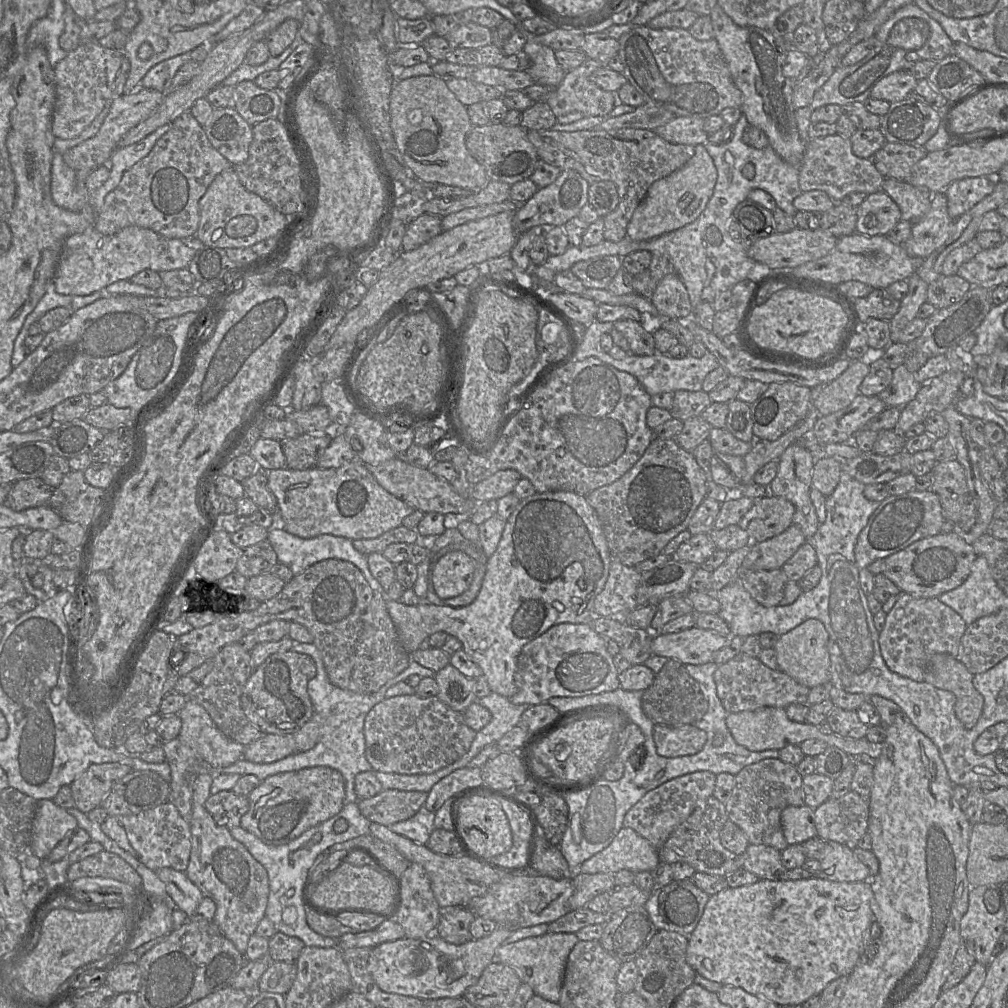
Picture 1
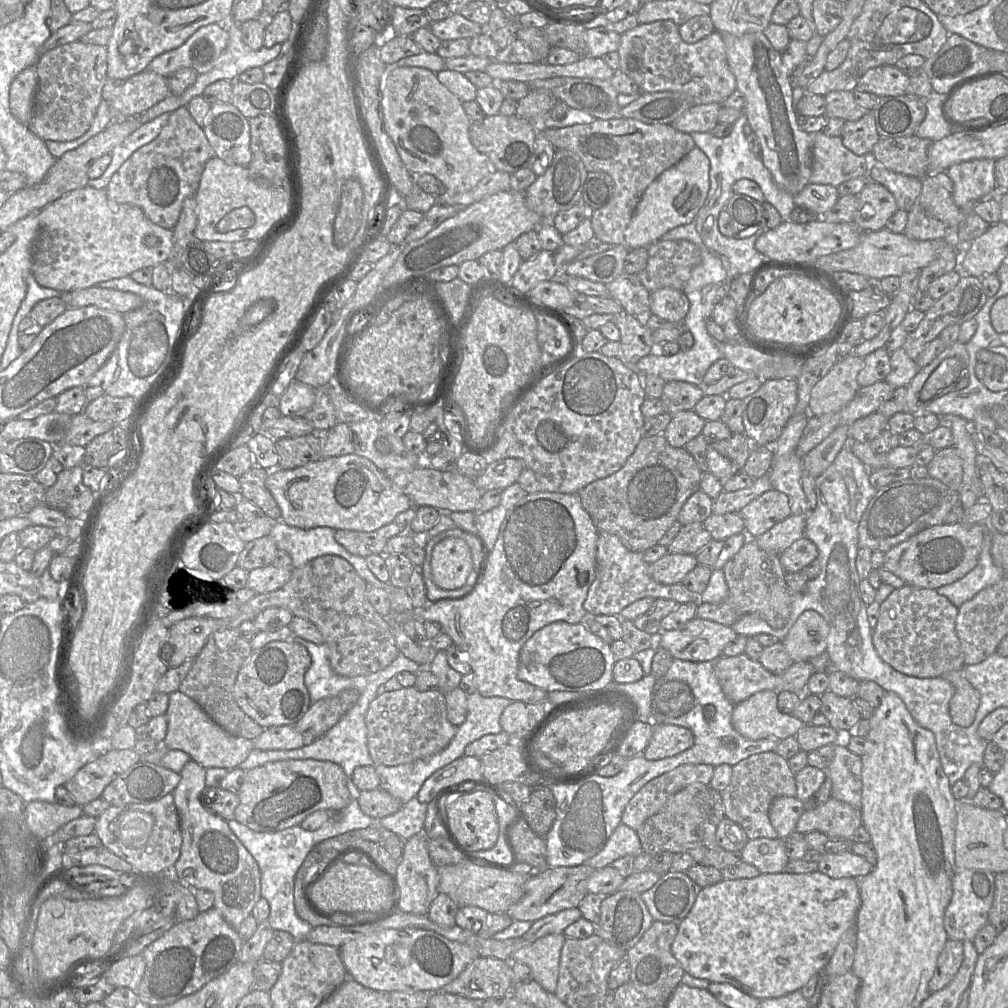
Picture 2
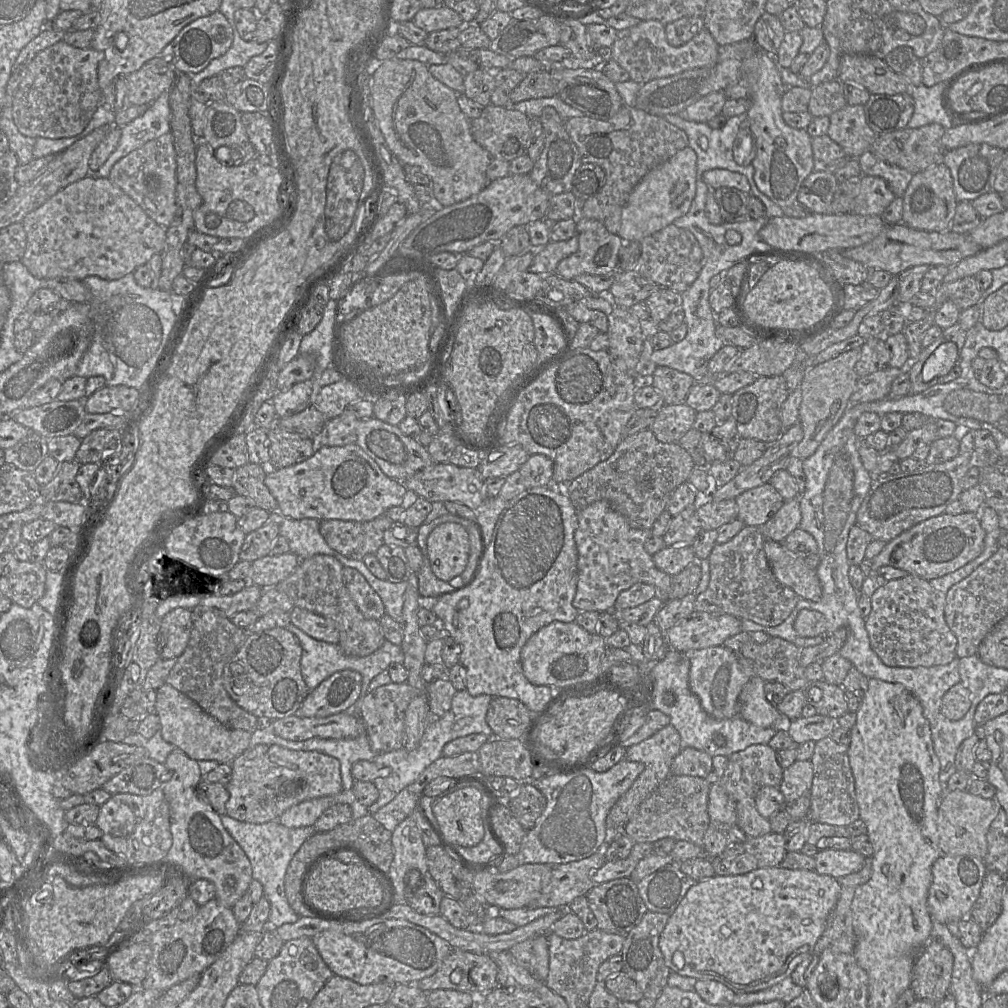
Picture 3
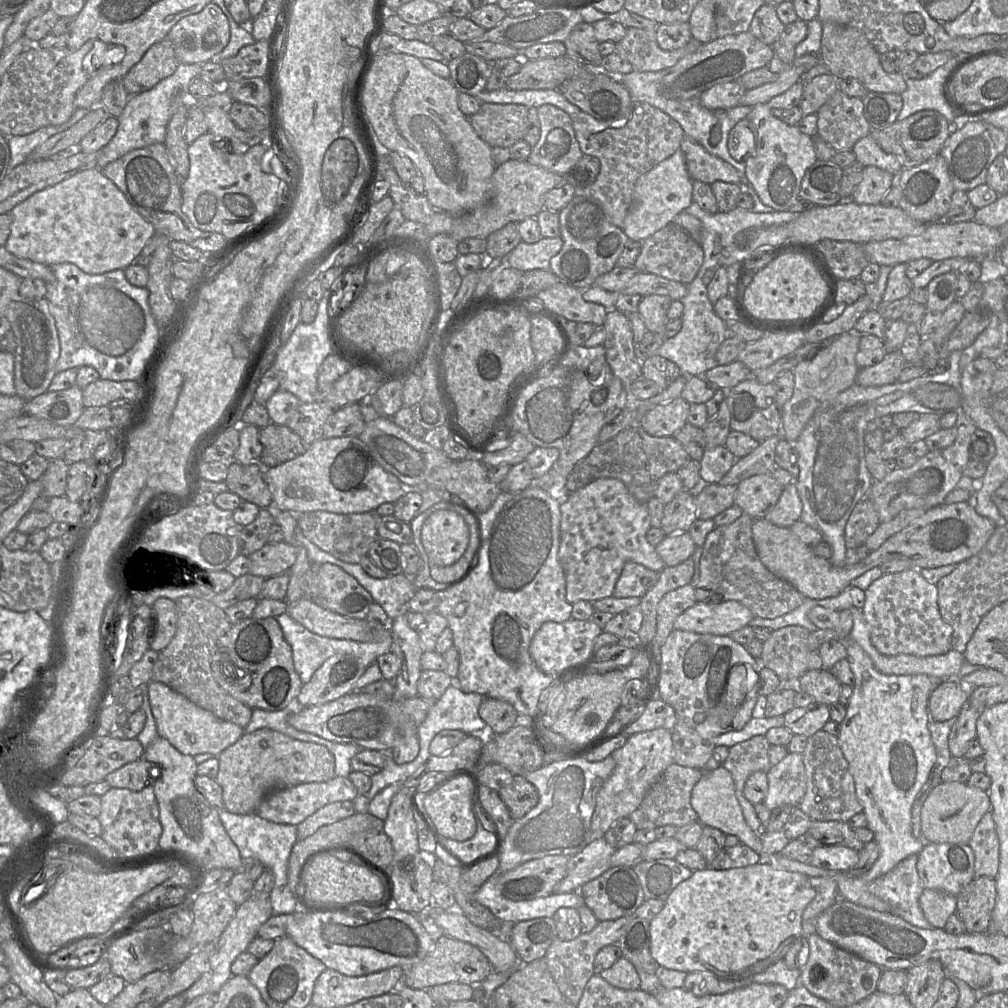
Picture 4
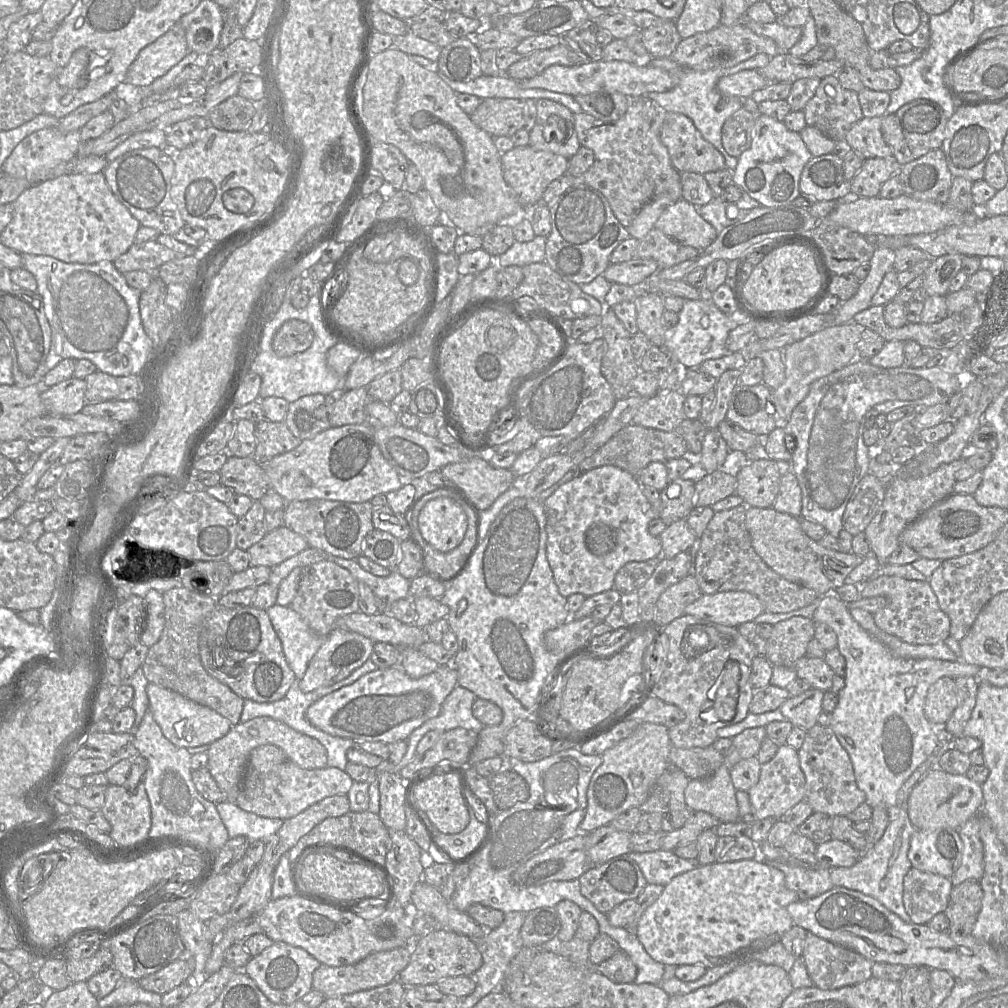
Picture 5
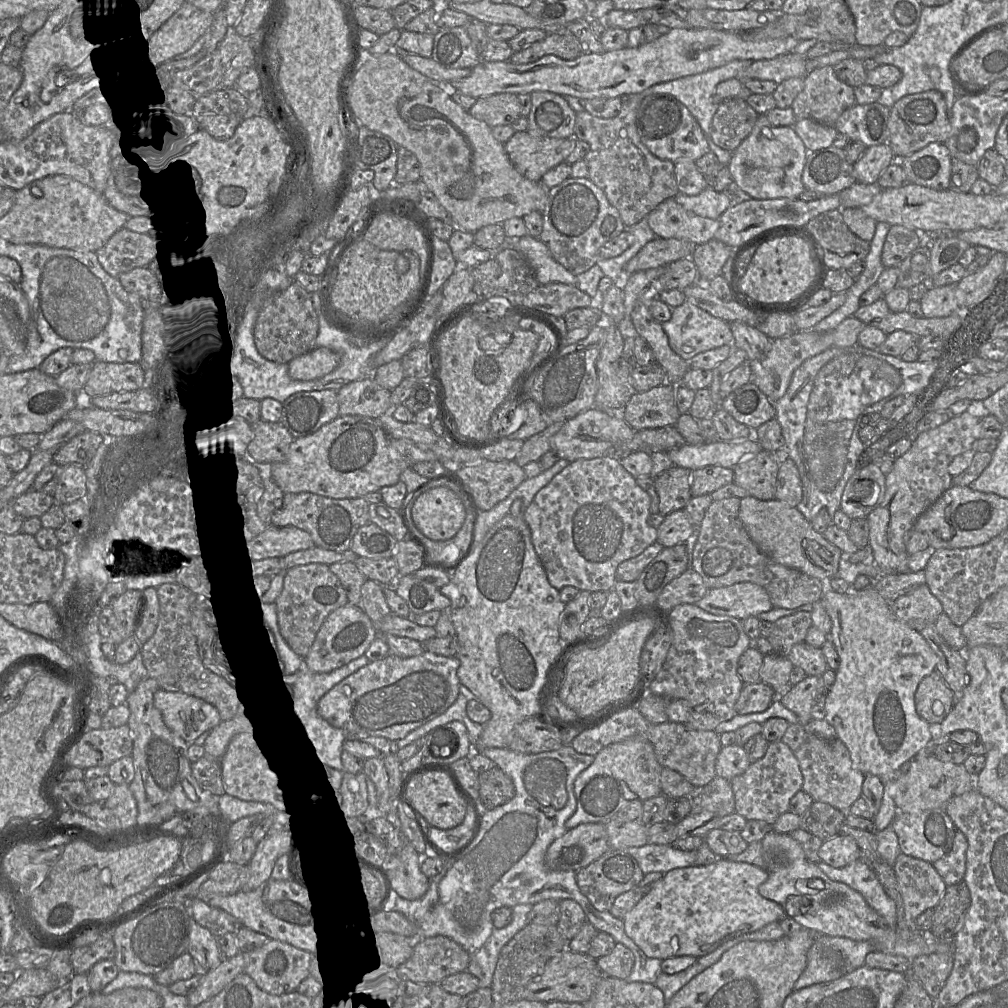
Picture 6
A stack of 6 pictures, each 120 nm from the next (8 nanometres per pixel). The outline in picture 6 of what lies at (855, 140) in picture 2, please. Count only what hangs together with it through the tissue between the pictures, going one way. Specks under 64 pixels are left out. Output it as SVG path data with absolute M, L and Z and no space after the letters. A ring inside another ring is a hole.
M825 66L806 73L804 87L794 99L791 109L796 120L808 118L824 125L835 126L841 114L855 104L854 88L839 80L833 67Z

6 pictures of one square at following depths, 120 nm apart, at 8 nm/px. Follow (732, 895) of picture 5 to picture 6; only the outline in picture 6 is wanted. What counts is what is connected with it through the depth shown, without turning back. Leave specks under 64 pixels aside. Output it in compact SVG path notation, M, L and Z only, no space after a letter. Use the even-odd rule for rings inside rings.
M725 858L709 865L670 870L623 917L625 933L649 958L664 960L678 956L699 958L707 955L729 940L755 932L786 917L781 905L759 894L759 886L767 879L768 873L764 868Z

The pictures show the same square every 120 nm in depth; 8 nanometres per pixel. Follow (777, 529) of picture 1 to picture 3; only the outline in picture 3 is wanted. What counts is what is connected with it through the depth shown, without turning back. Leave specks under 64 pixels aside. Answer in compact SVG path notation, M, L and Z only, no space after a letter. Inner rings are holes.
M770 482L743 492L735 501L738 508L737 518L745 526L755 527L764 525L785 502Z

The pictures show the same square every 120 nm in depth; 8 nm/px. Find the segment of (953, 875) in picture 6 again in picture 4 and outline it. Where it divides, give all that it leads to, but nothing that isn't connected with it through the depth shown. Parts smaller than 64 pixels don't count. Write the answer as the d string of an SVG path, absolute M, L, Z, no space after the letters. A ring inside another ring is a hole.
M991 809L975 828L969 846L975 855L975 877L994 878L999 870L1000 842Z

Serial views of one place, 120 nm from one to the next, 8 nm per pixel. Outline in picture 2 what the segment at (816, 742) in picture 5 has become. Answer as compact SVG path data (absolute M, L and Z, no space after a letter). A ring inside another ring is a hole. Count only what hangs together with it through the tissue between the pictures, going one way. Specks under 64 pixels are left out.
M834 745L834 758L827 769L822 770L831 780L831 797L846 802L861 810L862 796L862 761L861 756L851 752L847 746Z

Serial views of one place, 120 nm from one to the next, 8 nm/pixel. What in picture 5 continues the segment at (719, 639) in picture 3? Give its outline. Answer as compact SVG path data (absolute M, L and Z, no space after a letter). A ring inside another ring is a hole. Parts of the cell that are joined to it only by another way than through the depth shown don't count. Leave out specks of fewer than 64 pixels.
M746 591L703 594L684 609L684 614L731 627L753 621L762 613L761 601Z

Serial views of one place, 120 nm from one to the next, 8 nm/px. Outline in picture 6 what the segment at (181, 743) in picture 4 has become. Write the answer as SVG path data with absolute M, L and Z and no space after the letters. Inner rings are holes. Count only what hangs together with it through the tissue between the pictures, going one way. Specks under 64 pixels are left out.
M159 688L153 701L168 729L185 742L193 742L221 722L218 711L212 705L185 693Z

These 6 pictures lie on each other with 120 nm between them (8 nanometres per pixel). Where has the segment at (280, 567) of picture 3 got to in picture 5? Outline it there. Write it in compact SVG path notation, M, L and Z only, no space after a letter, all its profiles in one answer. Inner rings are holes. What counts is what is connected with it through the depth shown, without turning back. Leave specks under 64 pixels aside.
M283 525L266 533L247 552L250 558L250 566L273 568L308 547L304 537Z

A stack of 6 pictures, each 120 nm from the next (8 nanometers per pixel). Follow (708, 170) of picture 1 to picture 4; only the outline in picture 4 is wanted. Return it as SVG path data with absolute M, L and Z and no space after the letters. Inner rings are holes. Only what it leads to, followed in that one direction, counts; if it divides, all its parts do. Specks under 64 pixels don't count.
M681 149L643 174L634 187L632 202L625 217L623 231L633 241L643 241L692 203L692 179Z

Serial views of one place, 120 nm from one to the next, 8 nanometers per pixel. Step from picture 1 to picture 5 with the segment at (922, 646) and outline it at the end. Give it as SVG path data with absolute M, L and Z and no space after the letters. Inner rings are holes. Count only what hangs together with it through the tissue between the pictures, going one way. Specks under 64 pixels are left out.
M882 575L857 585L860 596L883 596L886 605L873 614L876 626L887 634L909 644L929 645L944 642L950 636L949 616L941 610L928 580L910 580L899 576Z

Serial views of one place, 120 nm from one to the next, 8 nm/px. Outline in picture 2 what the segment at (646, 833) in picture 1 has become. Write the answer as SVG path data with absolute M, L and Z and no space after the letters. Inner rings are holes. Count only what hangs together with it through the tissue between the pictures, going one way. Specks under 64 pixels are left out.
M682 764L645 784L629 801L621 823L637 830L649 817L661 810L667 800L693 783L708 785L714 772L710 764Z

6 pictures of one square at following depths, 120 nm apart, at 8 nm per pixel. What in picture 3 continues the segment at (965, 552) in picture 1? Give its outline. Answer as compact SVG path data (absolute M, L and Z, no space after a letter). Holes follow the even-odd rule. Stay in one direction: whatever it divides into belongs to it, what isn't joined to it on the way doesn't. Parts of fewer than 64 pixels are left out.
M944 512L916 524L888 542L872 560L872 568L878 572L883 566L892 566L931 580L954 572L977 558L984 549L985 536L979 513L950 515Z

